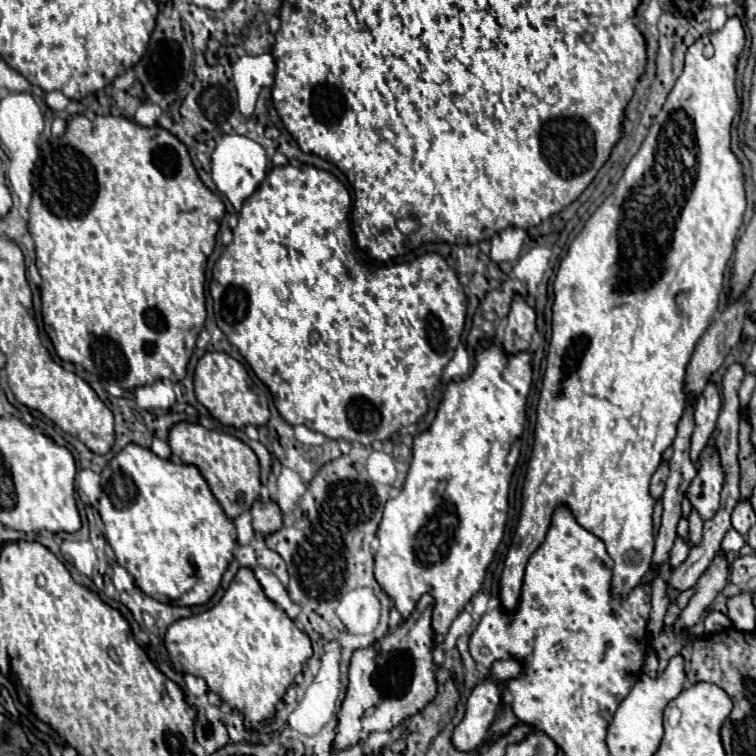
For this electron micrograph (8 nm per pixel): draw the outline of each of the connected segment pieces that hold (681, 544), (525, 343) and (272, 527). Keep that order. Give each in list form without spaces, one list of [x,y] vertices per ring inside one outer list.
[[[678,537],[676,543],[674,543],[674,547],[672,547],[672,553],[670,553],[670,565],[672,565],[672,569],[678,567],[688,557],[688,551],[690,551],[690,545],[686,543],[686,539]]]
[[[516,295],[504,327],[502,345],[506,353],[518,353],[528,349],[534,331],[536,331],[536,307],[528,303],[528,297]]]
[[[256,501],[250,509],[252,513],[252,527],[256,533],[260,535],[268,535],[268,533],[274,533],[282,527],[282,511],[280,507],[274,503],[274,501]]]

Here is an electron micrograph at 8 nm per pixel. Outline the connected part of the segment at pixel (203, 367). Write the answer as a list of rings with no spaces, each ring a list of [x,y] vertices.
[[[208,351],[198,359],[194,369],[194,389],[198,401],[224,425],[246,427],[252,423],[260,427],[270,417],[266,393],[254,383],[248,369],[224,351]]]

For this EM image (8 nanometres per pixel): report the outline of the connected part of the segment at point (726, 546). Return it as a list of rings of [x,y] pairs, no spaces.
[[[730,529],[722,540],[720,549],[725,553],[730,551],[739,552],[745,544],[745,539],[735,529]]]

